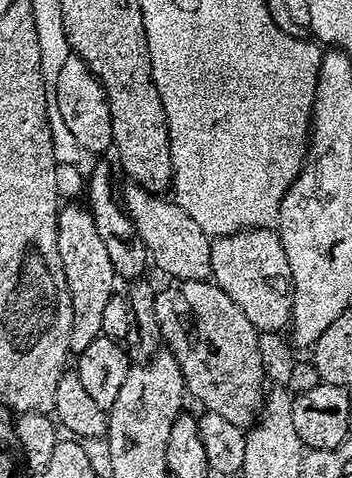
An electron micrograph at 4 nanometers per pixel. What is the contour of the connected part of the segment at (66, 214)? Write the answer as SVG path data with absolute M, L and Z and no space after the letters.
M64 204L59 211L59 234L57 251L61 251L61 263L65 267L65 283L69 283L71 302L73 303L73 327L69 331L69 350L78 355L101 336L101 318L105 312L105 303L116 292L115 268L109 263L109 254L101 240L97 226L93 224L93 215L86 204Z

